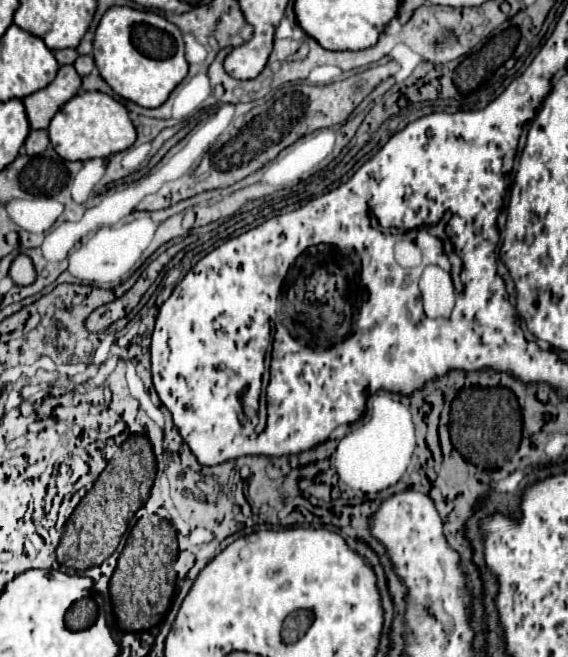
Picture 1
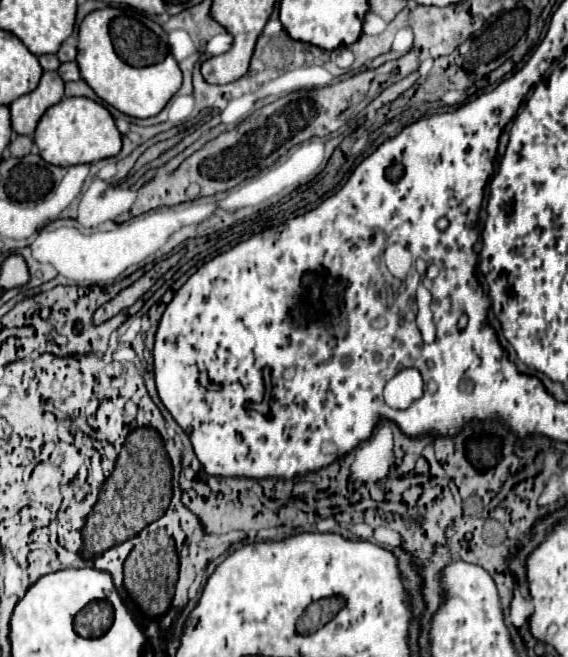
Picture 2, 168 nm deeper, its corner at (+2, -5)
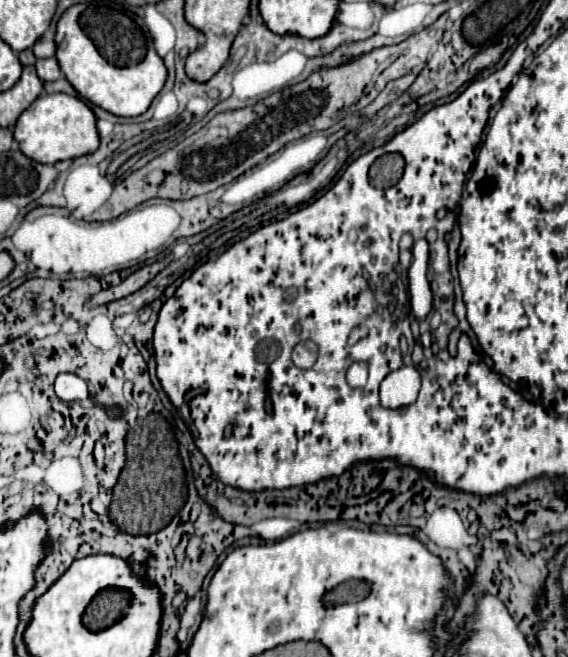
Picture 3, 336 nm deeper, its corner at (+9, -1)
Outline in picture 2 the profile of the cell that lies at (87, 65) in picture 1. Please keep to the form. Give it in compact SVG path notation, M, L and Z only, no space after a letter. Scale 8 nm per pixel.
M65 62L61 64L61 68L57 68L57 74L63 78L63 82L71 82L71 80L79 80L79 68L75 62Z

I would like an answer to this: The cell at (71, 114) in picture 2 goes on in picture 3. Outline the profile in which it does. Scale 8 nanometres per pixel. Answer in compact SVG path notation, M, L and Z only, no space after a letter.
M42 94L22 116L14 128L14 138L20 144L20 150L40 164L56 164L60 160L86 156L98 150L100 134L96 128L96 116L76 96L68 94Z

